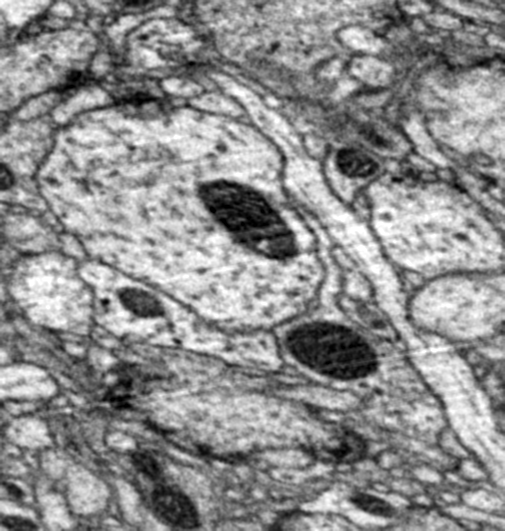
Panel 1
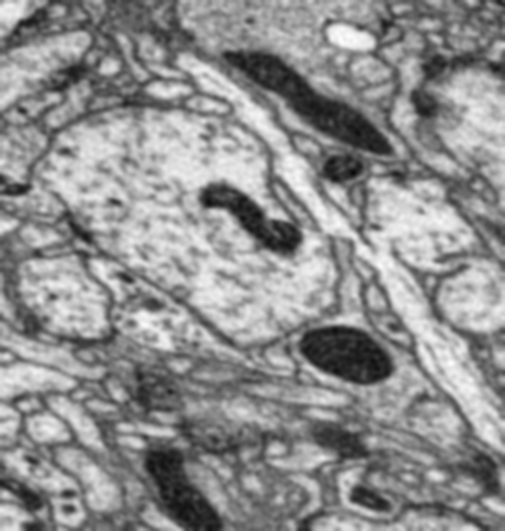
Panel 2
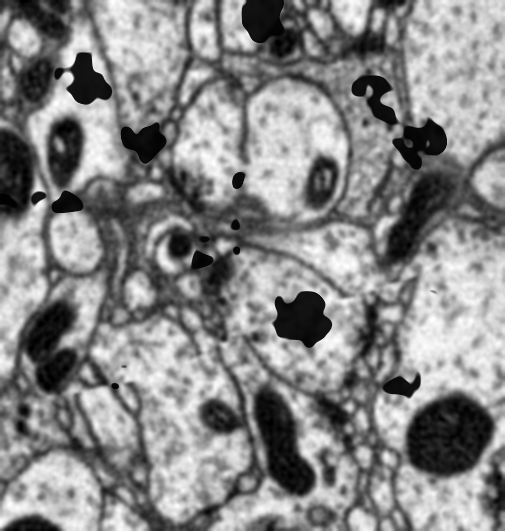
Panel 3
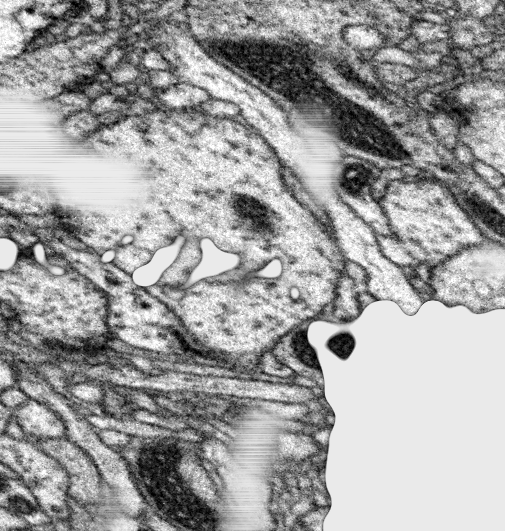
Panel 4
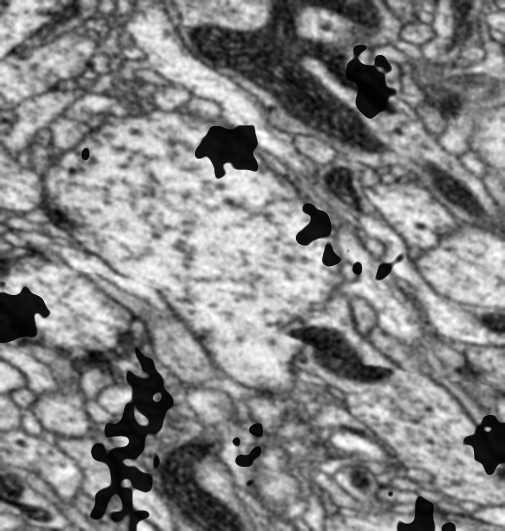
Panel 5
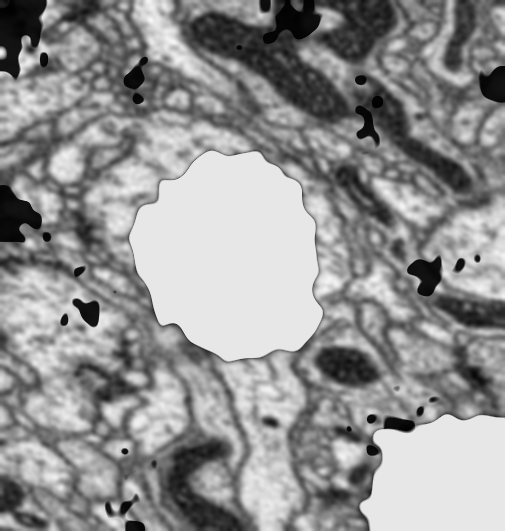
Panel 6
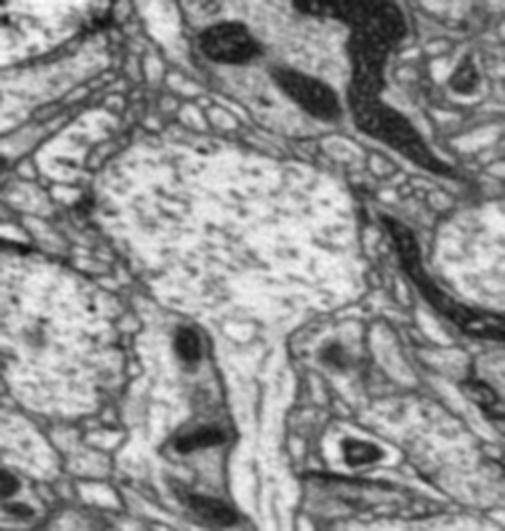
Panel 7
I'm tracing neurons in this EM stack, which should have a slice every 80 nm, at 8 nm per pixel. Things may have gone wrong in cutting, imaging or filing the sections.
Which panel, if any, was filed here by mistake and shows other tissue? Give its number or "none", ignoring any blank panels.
3

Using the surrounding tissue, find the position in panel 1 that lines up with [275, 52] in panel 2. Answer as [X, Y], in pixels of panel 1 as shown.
[288, 54]

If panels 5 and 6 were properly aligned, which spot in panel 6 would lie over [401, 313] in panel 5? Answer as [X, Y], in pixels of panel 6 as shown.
[406, 306]

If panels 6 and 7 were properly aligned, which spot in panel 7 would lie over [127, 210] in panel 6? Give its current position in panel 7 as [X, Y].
[117, 199]

